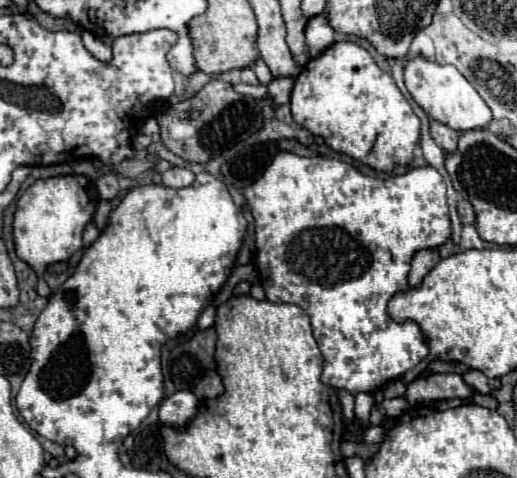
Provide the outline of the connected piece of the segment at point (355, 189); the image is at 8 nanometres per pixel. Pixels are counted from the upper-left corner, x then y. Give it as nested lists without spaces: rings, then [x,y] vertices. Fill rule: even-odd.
[[[280,151],[270,167],[264,171],[260,179],[256,179],[252,185],[244,189],[246,203],[250,207],[250,213],[256,221],[256,269],[260,277],[260,285],[266,291],[266,299],[272,303],[294,303],[302,307],[312,323],[312,333],[314,339],[322,351],[324,357],[324,369],[322,369],[322,383],[334,387],[334,389],[346,389],[352,395],[354,393],[372,393],[376,389],[382,389],[388,381],[402,377],[406,371],[416,367],[420,361],[428,357],[428,345],[424,341],[424,335],[420,327],[414,321],[406,321],[404,325],[394,323],[388,313],[386,313],[386,303],[388,299],[404,291],[408,287],[408,271],[410,271],[410,261],[418,249],[434,249],[440,247],[448,237],[450,237],[450,217],[448,217],[448,205],[446,205],[446,185],[442,175],[426,165],[426,167],[414,167],[402,175],[392,175],[392,177],[370,177],[354,169],[350,163],[340,161],[340,159],[330,159],[330,157],[300,157],[290,151]]]

